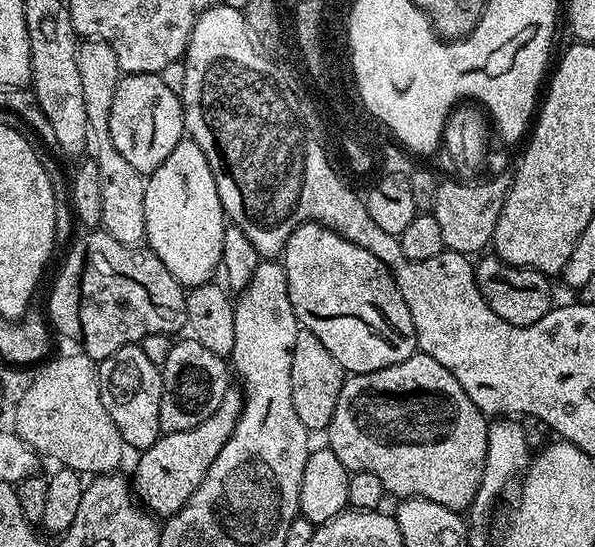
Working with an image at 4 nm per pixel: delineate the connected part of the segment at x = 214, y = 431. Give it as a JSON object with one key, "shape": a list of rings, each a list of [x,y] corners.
{"shape":[[[228,388],[217,412],[209,416],[209,420],[201,420],[197,428],[189,428],[185,432],[163,432],[152,446],[138,455],[139,463],[135,466],[133,490],[138,501],[150,513],[166,520],[175,514],[193,496],[205,480],[205,472],[217,460],[217,452],[225,448],[229,436],[233,436],[233,428],[237,428],[237,420],[243,411],[243,391],[239,388]]]}

